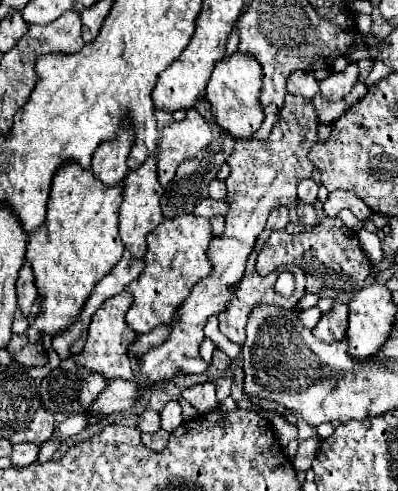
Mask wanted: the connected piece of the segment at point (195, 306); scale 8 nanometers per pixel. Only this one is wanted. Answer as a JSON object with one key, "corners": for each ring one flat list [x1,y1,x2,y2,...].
{"corners":[[287,94,287,100,285,100,283,112,281,112,281,120,279,120,279,124,275,124,269,138,261,140,261,142,253,142,253,150,237,150,237,154,241,154,239,158,243,160,241,166,249,166,249,168,231,172,227,178,229,212,225,216,225,232,211,240,211,246,207,252,213,272,207,278,203,278,199,284,195,284,195,288,191,290,187,300,177,308,177,312,173,314,173,320,171,320,169,338,163,344,145,352,137,360,137,368,139,368,141,376,135,376,131,380,123,380,123,378,109,380,107,388,87,408,87,414,89,414,87,426,101,422,109,414,125,412,125,410,133,408,141,398,141,390,145,390,145,388,153,388,155,384,169,382,177,374,207,372,209,364,199,354,199,344,205,338,203,328,211,316,221,314,229,308,235,288,243,278,245,262,247,262,249,254,253,252,255,240,259,238,259,234,265,228,269,212,273,208,293,204,297,200,297,184,305,178,311,178,313,164,307,162,307,152,317,142,317,124,319,124,319,118,317,118,317,110,315,110,313,102,303,96]]}

